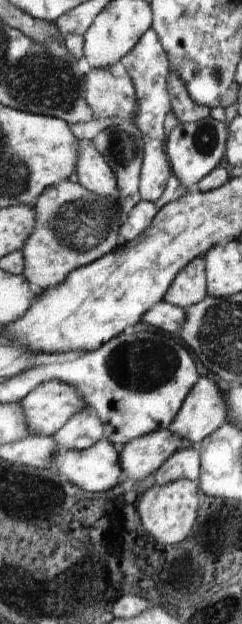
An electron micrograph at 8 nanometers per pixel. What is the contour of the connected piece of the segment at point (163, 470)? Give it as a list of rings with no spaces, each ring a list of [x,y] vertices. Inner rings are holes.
[[[194,445],[192,448],[176,449],[155,471],[156,483],[170,483],[178,479],[197,481],[200,477],[200,453]]]

